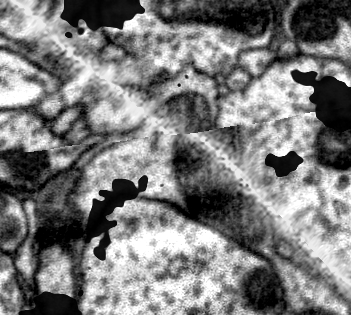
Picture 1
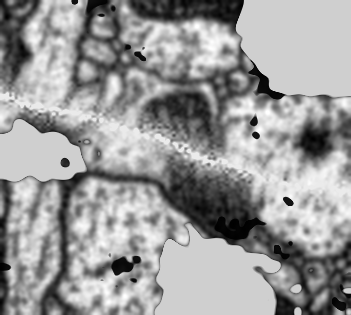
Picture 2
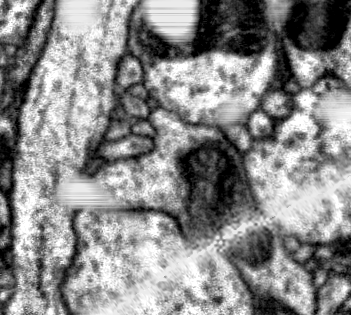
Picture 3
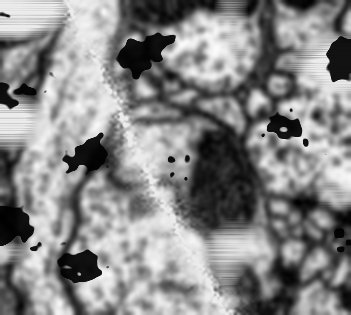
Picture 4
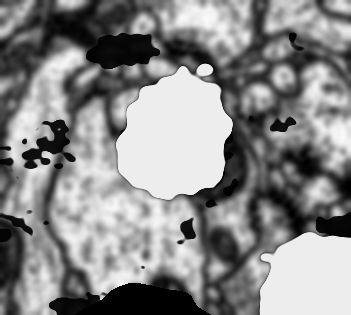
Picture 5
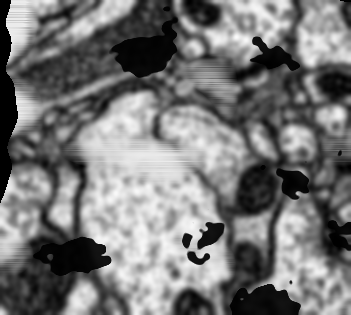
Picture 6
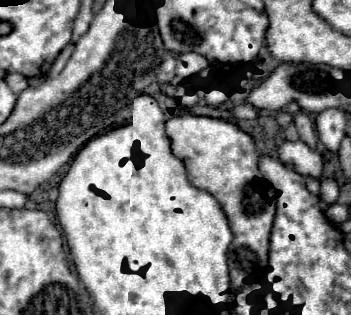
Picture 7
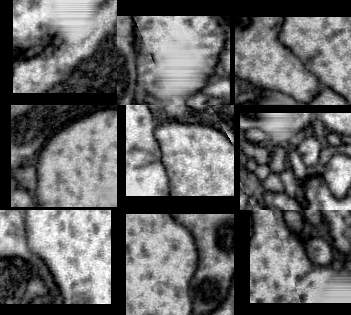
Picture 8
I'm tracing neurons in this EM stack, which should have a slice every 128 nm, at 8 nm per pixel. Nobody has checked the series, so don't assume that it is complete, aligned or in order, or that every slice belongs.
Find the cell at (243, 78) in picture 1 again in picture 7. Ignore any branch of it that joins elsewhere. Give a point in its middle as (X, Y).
(295, 155)

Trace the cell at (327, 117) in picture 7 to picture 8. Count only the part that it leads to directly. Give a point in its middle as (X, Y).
(311, 149)

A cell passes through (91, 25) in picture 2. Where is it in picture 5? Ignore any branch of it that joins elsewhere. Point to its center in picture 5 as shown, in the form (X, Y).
(143, 24)

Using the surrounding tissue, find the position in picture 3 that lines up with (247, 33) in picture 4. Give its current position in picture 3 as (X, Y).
(252, 64)

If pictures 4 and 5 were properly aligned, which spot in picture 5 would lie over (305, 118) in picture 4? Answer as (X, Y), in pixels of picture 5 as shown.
(302, 101)

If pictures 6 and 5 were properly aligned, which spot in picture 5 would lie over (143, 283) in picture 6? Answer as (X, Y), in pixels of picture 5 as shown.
(110, 260)

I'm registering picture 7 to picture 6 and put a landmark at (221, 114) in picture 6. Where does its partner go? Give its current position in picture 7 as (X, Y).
(214, 129)

